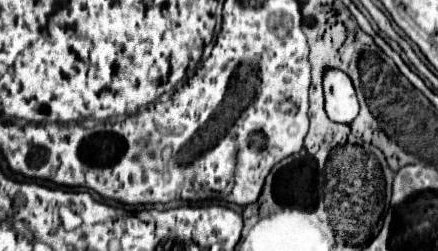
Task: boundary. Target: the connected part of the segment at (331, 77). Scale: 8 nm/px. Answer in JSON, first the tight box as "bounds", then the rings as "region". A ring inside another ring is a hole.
{"bounds":[324,69,358,123],"region":[[[324,69],[324,109],[328,117],[336,123],[346,123],[352,121],[358,113],[358,101],[356,101],[356,91],[352,87],[350,77],[336,69]]]}

